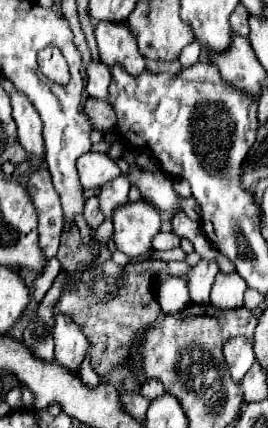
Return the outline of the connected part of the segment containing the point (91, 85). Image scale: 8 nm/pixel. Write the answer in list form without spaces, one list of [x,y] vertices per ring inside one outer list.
[[[90,61],[88,65],[88,83],[86,91],[88,95],[96,99],[106,99],[108,97],[108,85],[110,85],[110,69],[104,61]]]

